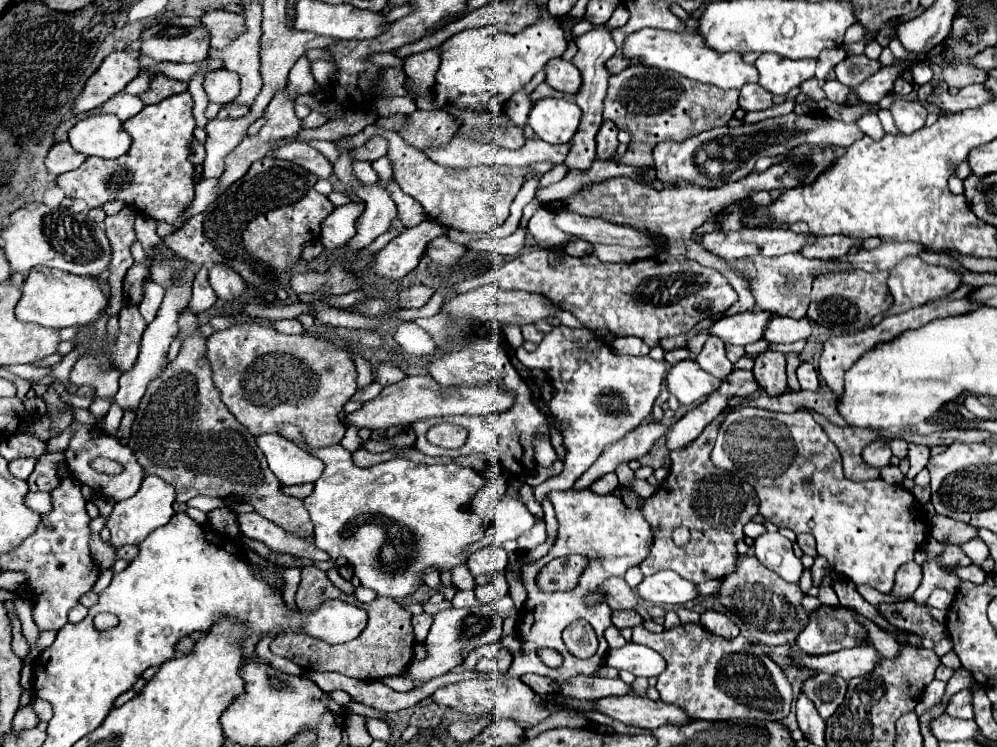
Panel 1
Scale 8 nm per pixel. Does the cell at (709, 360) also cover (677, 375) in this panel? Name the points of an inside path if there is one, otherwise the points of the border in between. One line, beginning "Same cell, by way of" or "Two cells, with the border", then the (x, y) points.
Two cells, with the border (694, 357), (696, 362), (702, 367), (702, 370), (705, 370), (709, 375), (715, 376), (721, 381)

